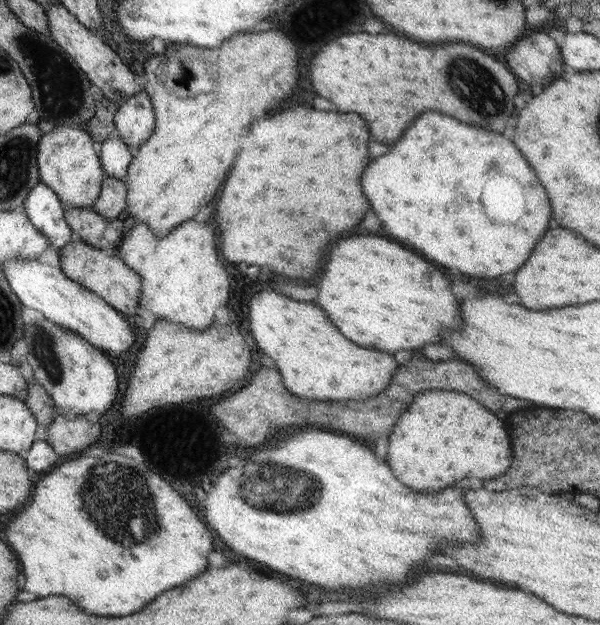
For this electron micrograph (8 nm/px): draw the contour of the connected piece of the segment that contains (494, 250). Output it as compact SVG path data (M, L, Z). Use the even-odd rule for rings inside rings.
M426 112L422 116L418 116L402 134L402 138L390 148L390 152L386 152L384 156L380 158L374 158L362 178L362 188L364 188L364 194L368 196L370 204L372 204L372 210L376 212L376 216L380 218L382 222L382 228L400 244L404 246L410 246L412 250L420 252L424 258L432 260L432 262L438 262L446 268L456 268L460 270L462 274L470 274L470 276L482 276L482 278L496 278L496 276L502 276L506 272L516 272L530 256L534 244L542 238L542 234L546 232L548 228L548 222L550 222L550 216L552 216L552 210L550 210L550 202L548 202L548 196L542 188L542 184L538 182L534 170L528 166L528 162L524 160L524 156L520 154L520 150L514 146L512 140L504 138L502 134L496 134L496 132L490 132L490 130L482 130L482 128L476 128L476 126L466 126L454 118L448 118L444 114L438 114L438 112Z

